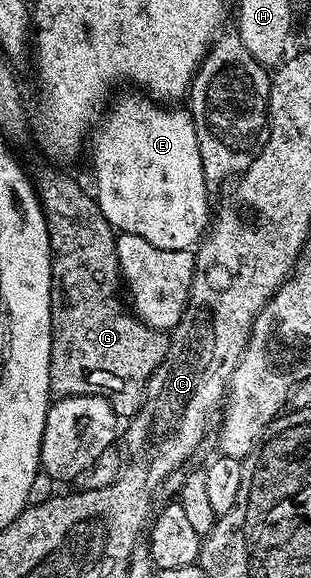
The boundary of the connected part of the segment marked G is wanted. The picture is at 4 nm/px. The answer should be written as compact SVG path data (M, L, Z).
M42 171L36 178L36 190L38 199L42 203L42 212L48 225L48 237L50 238L50 320L52 321L52 349L50 350L50 393L51 396L59 399L68 398L70 395L98 395L102 396L114 407L118 417L133 417L140 409L142 399L146 396L146 383L152 377L152 373L164 361L167 349L170 348L170 341L167 332L158 331L150 327L133 314L124 312L118 308L118 299L114 294L120 288L120 272L118 269L118 244L116 232L110 226L110 222L100 213L100 205L93 194L90 195L70 175L62 171Z

